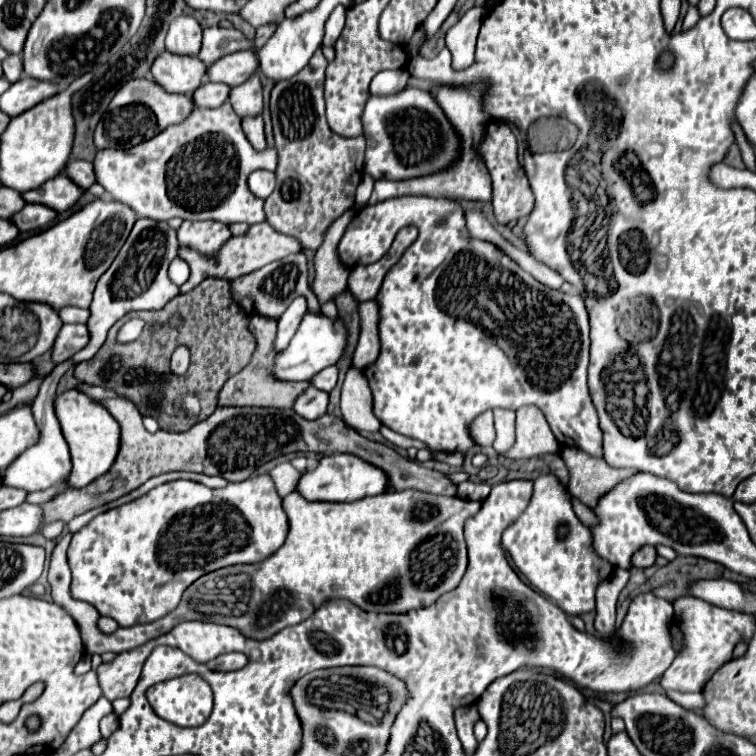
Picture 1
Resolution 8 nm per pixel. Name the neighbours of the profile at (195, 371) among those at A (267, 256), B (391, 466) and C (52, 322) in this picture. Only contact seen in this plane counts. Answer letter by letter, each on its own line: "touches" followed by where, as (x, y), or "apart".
A: touches (205, 279)
B: touches (191, 426)
C: apart

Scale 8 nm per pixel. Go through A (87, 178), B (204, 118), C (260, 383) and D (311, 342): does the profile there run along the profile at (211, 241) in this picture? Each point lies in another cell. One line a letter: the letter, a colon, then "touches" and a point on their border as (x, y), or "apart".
A: apart
B: touches (207, 219)
C: apart
D: apart

